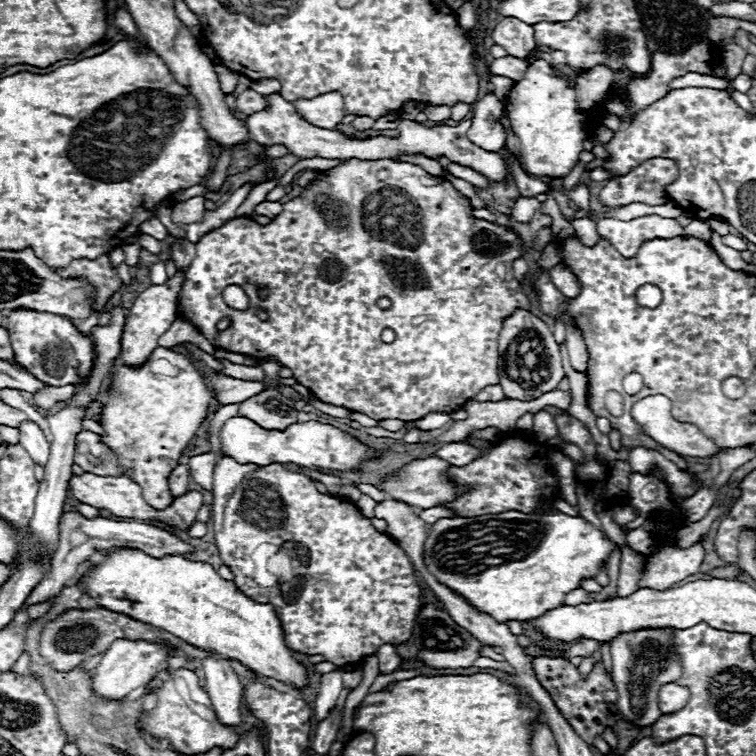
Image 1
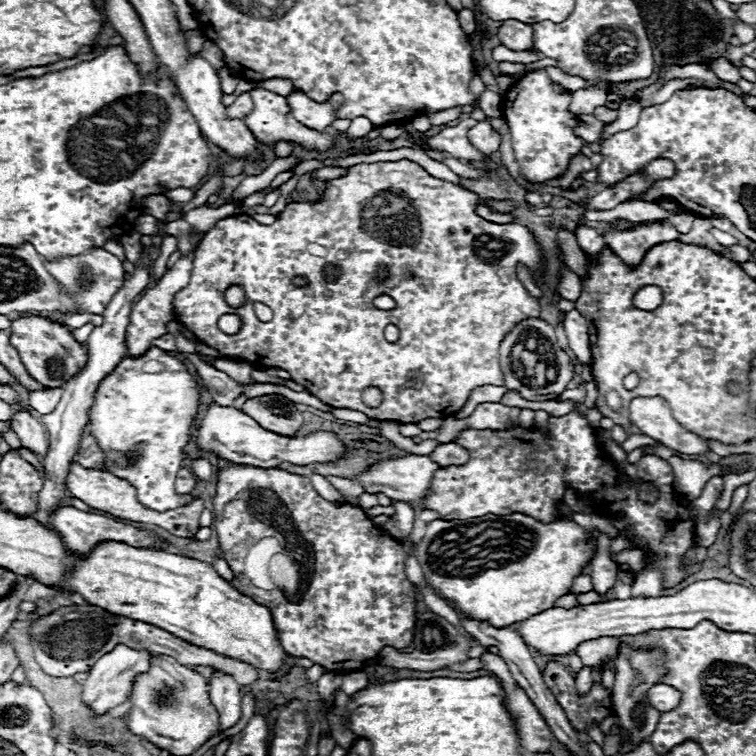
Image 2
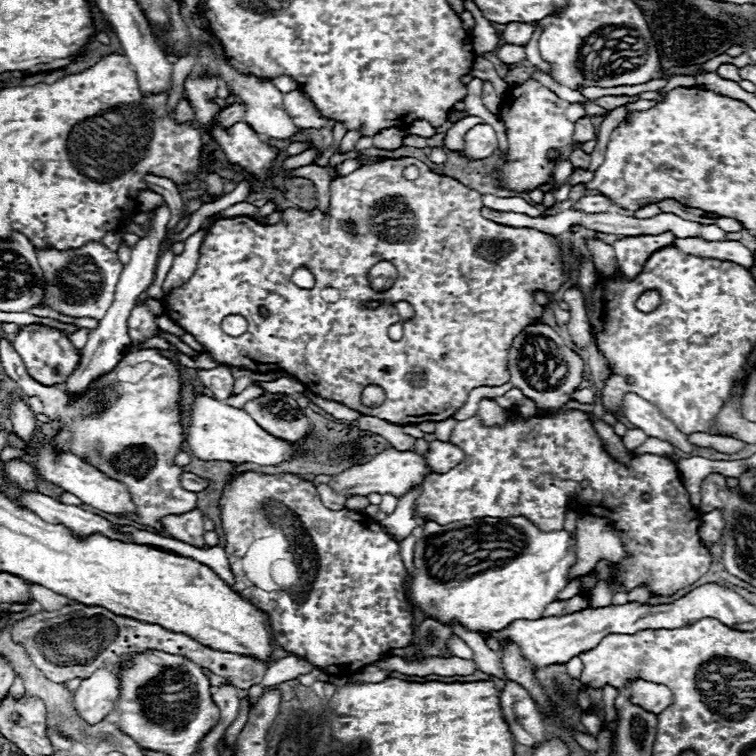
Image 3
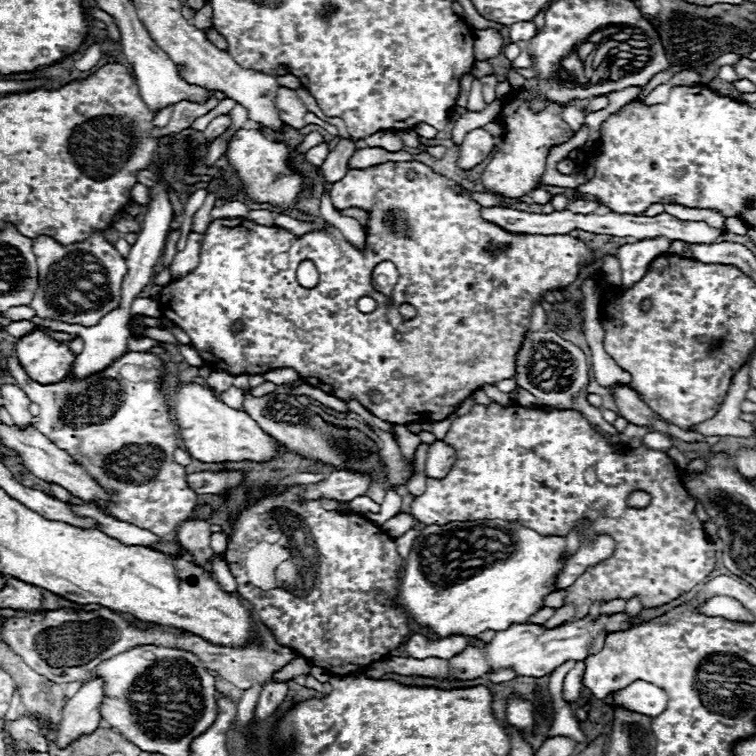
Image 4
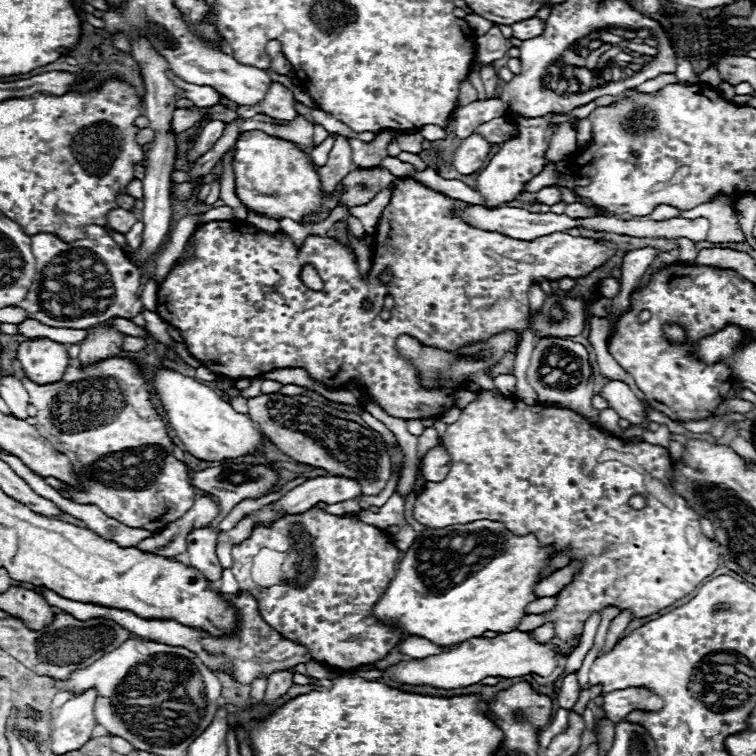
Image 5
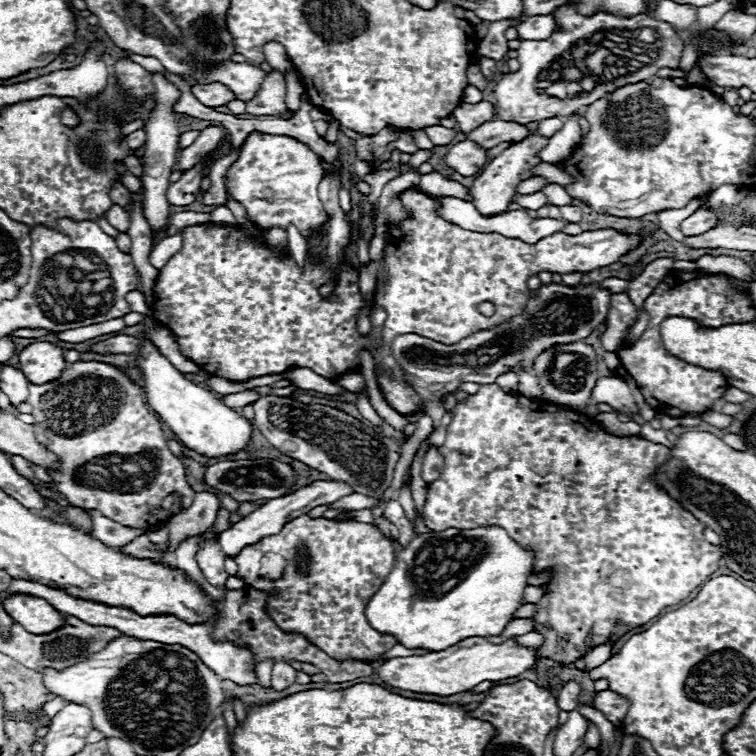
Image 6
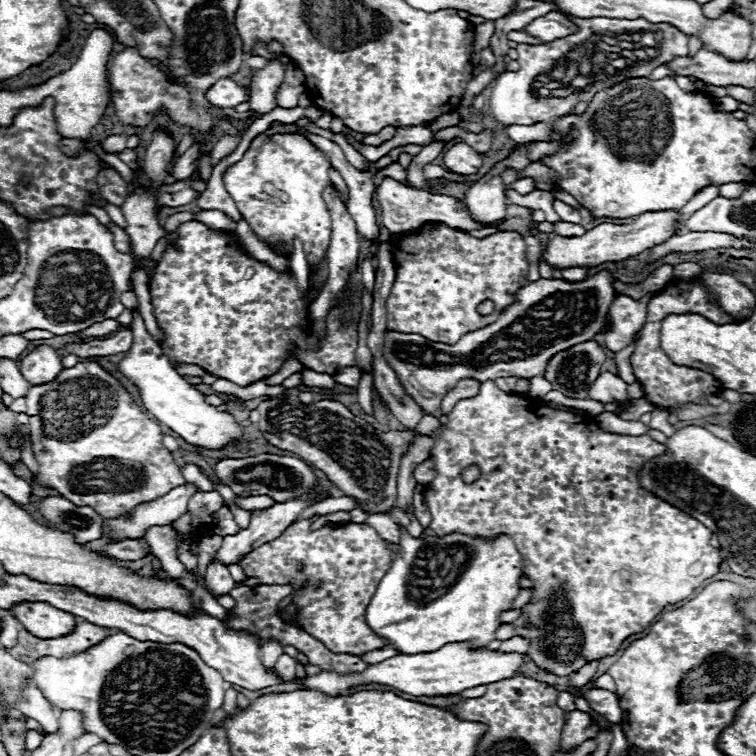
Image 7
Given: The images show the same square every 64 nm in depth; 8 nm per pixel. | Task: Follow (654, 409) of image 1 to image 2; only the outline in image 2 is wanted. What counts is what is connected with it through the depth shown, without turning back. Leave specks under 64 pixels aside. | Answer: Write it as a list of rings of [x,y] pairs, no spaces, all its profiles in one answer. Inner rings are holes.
[[[634,398],[628,406],[628,418],[642,434],[662,442],[664,446],[680,454],[702,454],[710,448],[698,434],[684,430],[670,414],[668,404],[662,398]]]

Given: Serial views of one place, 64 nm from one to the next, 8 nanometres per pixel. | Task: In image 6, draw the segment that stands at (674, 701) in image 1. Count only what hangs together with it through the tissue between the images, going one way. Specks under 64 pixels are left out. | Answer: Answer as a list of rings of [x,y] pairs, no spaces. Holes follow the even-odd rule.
[[[612,690],[596,692],[592,698],[592,706],[600,710],[614,726],[620,726],[624,720],[624,714],[628,710],[628,700],[620,698],[620,694],[612,694]]]

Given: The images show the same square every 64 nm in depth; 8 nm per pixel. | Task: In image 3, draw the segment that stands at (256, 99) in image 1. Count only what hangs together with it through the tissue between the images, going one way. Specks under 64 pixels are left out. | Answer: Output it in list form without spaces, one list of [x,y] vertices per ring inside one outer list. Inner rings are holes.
[[[234,104],[234,106],[230,106],[230,108],[226,108],[226,110],[222,110],[220,114],[218,114],[218,118],[216,118],[216,122],[222,126],[222,128],[230,128],[232,124],[236,124],[236,122],[240,122],[242,118],[244,118],[244,104]]]

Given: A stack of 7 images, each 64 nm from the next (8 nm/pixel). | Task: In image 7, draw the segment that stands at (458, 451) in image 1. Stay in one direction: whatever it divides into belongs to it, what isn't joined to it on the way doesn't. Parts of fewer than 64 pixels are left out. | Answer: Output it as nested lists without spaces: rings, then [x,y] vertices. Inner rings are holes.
[[[426,460],[426,462],[422,462],[422,464],[418,464],[414,468],[414,480],[416,480],[416,484],[426,486],[428,482],[432,482],[434,476],[436,476],[436,472],[432,470],[432,460]]]

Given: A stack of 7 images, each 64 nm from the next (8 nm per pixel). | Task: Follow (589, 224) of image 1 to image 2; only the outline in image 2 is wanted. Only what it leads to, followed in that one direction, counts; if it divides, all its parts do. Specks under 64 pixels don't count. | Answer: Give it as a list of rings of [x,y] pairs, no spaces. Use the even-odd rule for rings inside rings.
[[[578,226],[576,228],[576,238],[578,238],[578,244],[584,252],[588,252],[590,256],[598,256],[602,248],[608,248],[606,240],[590,226]]]

